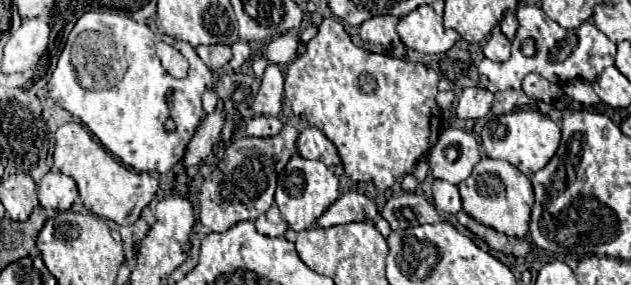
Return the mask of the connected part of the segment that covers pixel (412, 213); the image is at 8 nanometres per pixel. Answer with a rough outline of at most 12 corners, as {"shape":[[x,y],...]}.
{"shape":[[423,194],[387,200],[381,216],[391,230],[437,224],[441,216]]}

